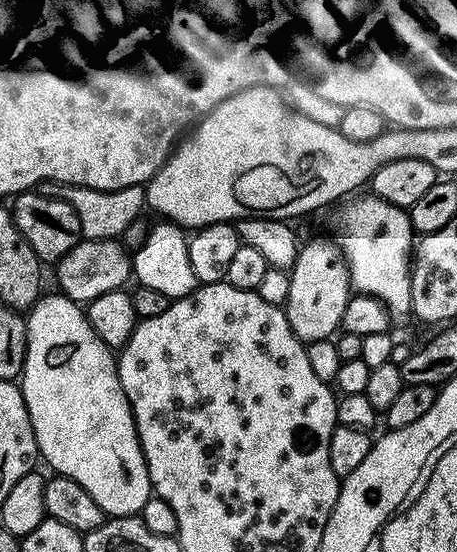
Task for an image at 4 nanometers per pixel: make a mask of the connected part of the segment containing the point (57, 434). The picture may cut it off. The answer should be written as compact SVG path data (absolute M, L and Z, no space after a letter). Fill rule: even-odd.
M53 291L50 295L46 293L32 305L25 318L25 325L27 327L27 355L24 360L24 372L20 374L18 384L22 395L26 399L26 407L30 411L30 423L34 427L39 456L42 458L42 461L45 461L52 468L51 472L53 474L69 477L78 483L82 483L82 487L86 487L86 491L90 491L90 495L94 495L94 500L98 502L98 507L102 507L105 514L112 517L130 517L139 514L148 498L153 496L154 490L152 481L148 478L148 465L144 461L140 437L136 433L136 421L132 418L132 408L122 391L122 383L116 370L117 358L114 356L113 350L108 349L106 343L102 343L102 339L94 331L92 325L87 323L75 325L70 318L64 317L64 305L66 306L66 299L62 293L58 291Z

